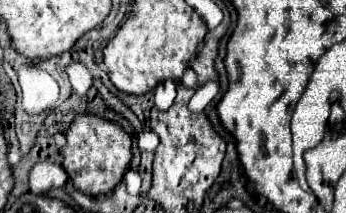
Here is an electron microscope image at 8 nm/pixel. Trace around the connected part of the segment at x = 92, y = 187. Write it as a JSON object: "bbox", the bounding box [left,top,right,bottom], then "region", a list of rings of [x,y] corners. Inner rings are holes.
{"bbox":[60,115,132,195],"region":[[[78,115],[66,131],[66,145],[60,149],[64,169],[74,187],[84,195],[102,195],[112,191],[124,177],[132,159],[132,139],[116,123],[96,115]]]}

